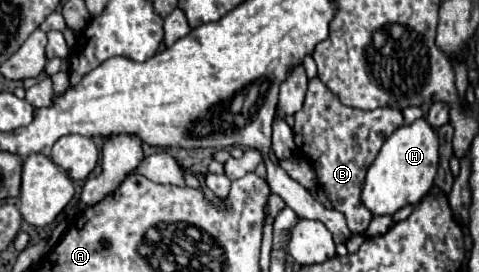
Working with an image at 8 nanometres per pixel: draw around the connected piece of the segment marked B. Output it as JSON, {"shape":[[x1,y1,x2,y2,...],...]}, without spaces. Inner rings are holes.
{"shape":[[319,77,309,81,303,109,295,113,295,127,293,127,295,145,299,153,311,157,311,165,319,177,319,187,329,195,333,207,345,215,347,227,353,233,365,233,373,219,369,209,361,205,361,187,365,181,365,173,375,161,385,139,401,125,403,125,403,115,399,109,383,107,373,111,361,111,361,109,345,107,319,81],[317,137,323,137,327,145,325,149,319,149,319,145,315,143]]}

